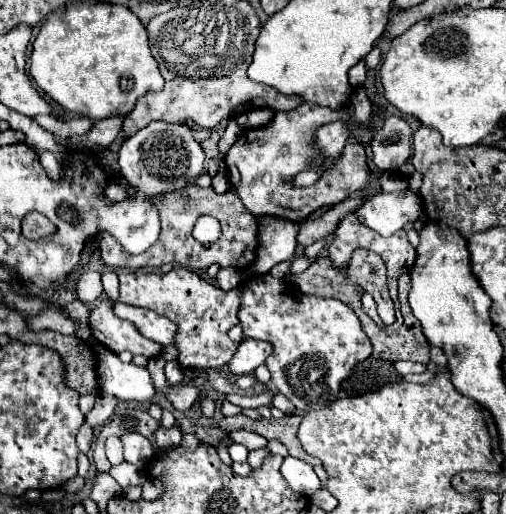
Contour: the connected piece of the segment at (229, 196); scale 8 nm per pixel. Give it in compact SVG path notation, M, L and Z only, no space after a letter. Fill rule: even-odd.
M188 185L186 189L182 189L178 193L168 193L166 197L160 197L158 201L154 201L154 207L158 209L158 215L162 221L162 231L160 231L158 241L140 255L124 253L110 233L98 233L96 243L100 247L100 257L106 265L140 269L140 267L160 267L164 263L180 263L184 267L202 271L202 269L208 269L212 263L218 263L220 267L240 267L240 269L246 269L252 263L254 251L258 245L256 217L252 215L252 219L250 219L250 211L242 205L236 191L230 189L224 195L216 195L212 187L200 189L200 187ZM202 215L212 215L222 225L220 239L210 243L208 247L204 247L202 243L198 243L192 237L192 227L196 225L198 217L202 217Z

